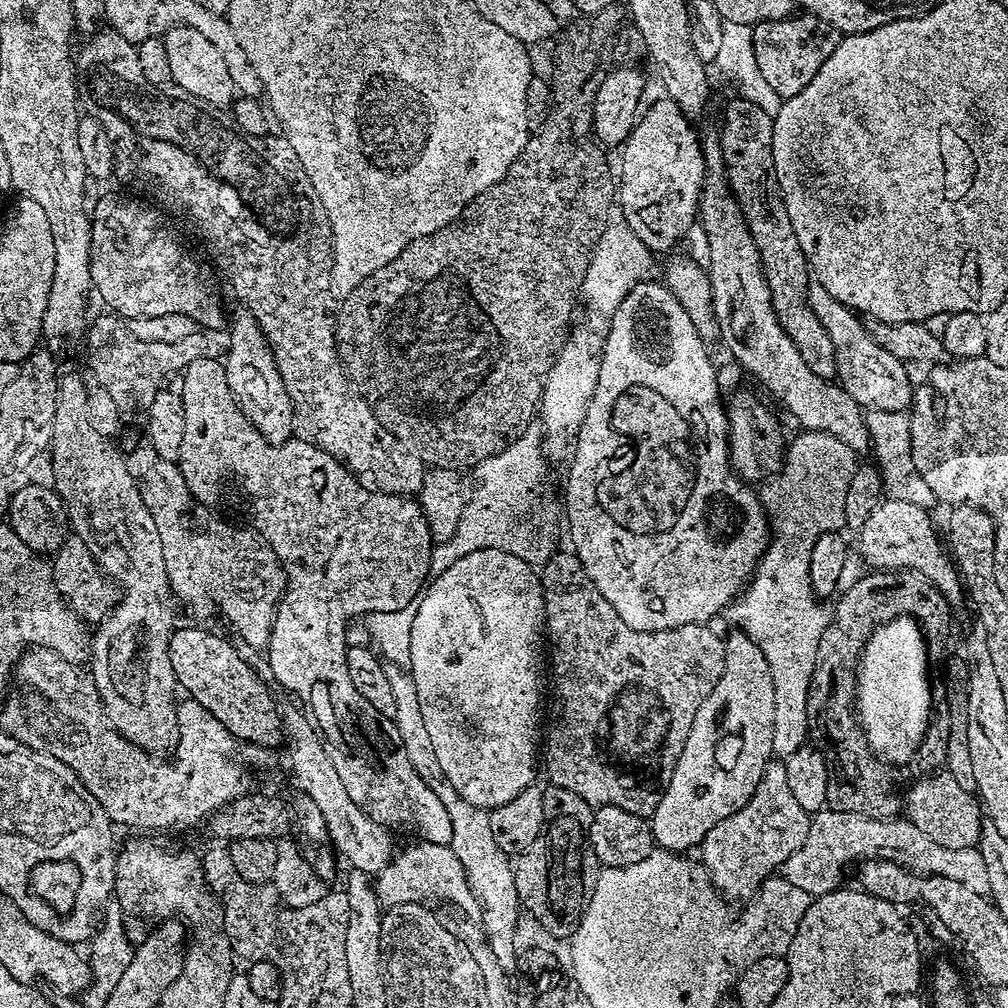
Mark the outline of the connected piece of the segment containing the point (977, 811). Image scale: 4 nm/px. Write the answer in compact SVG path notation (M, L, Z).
M941 770L935 774L924 774L919 777L921 780L909 790L908 796L903 797L902 812L906 819L914 826L918 826L918 830L922 830L922 834L926 834L926 838L930 838L930 842L938 842L938 846L946 846L946 850L966 850L967 848L976 848L980 843L980 834L982 829L982 805L975 795L966 790L962 790L962 786L958 786L958 782L954 782L954 778L947 772Z

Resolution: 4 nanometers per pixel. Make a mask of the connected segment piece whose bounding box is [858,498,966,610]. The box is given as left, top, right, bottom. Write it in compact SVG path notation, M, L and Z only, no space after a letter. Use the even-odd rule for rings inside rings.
M881 499L873 507L864 523L859 525L860 549L858 555L872 570L899 570L911 568L920 572L944 595L949 609L956 610L966 604L966 589L963 579L946 547L945 541L932 525L929 509L922 504L901 500Z

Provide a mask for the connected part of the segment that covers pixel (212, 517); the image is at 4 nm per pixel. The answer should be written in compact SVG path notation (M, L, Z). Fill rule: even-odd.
M177 461L152 462L139 486L142 502L146 502L146 510L150 510L150 518L154 518L162 538L166 574L179 607L189 608L200 622L214 615L217 608L250 647L267 649L276 607L288 587L278 554L255 527L239 528L223 520L216 513L219 511L209 505L196 503Z

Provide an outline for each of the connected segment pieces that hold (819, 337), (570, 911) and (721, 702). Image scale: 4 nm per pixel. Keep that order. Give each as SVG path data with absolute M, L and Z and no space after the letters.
M733 98L724 108L724 125L720 128L718 143L724 155L724 173L728 176L728 185L732 187L734 198L744 215L746 226L750 230L750 238L754 238L754 246L758 248L758 258L766 278L766 286L770 290L770 298L774 306L774 314L786 330L790 342L798 346L798 354L806 361L806 366L818 374L818 378L832 380L836 374L834 358L834 342L830 342L830 334L818 322L818 316L812 312L808 304L810 287L810 269L808 256L802 254L802 246L798 246L798 234L794 234L794 226L790 222L790 214L786 214L786 202L782 190L778 186L778 178L774 170L774 126L772 118L753 102L741 98Z
M565 788L544 789L542 810L547 821L534 838L534 846L514 860L514 882L523 911L528 912L552 936L570 938L578 930L594 886L598 886L601 863L590 846L590 822L593 805Z
M736 630L732 637L724 640L724 665L722 666L722 678L718 682L718 686L714 686L714 690L710 690L710 694L706 694L706 702L702 702L702 706L698 706L698 710L694 714L694 722L690 726L690 734L686 738L686 746L682 746L682 754L678 758L678 766L674 766L674 774L670 778L670 782L664 788L664 793L660 796L658 806L654 810L654 814L650 817L652 825L653 841L661 849L669 852L687 853L687 848L695 849L704 843L706 834L710 830L714 830L714 826L718 826L718 822L722 822L726 818L730 818L730 814L734 814L738 810L742 810L742 806L746 806L746 802L750 802L750 798L754 794L754 790L758 786L758 782L762 782L764 772L768 769L770 761L773 759L772 739L774 738L774 678L770 678L770 666L766 662L766 658L762 654L762 650L758 650L758 646L749 636L744 635L743 631Z

